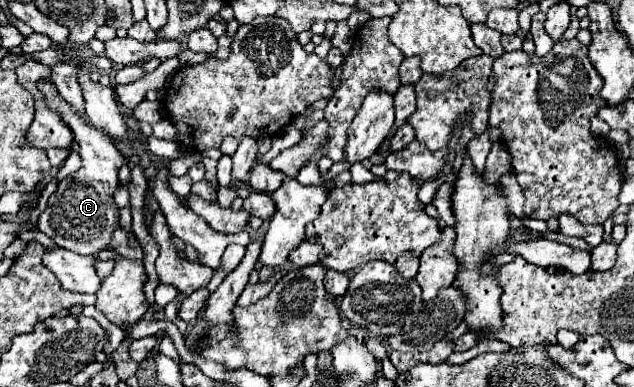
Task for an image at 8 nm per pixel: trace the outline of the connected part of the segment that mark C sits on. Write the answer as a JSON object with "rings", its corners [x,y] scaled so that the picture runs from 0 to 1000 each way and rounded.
{"rings":[[[76,212],[60,217],[66,243],[73,243],[76,274],[82,284],[91,284],[98,305],[104,305],[104,320],[117,341],[117,367],[123,372],[126,408],[129,408],[129,434],[101,460],[88,496],[76,512],[76,537],[63,553],[60,589],[76,605],[91,636],[101,636],[114,651],[123,651],[129,661],[148,661],[155,656],[164,636],[174,630],[180,594],[189,589],[189,543],[180,527],[180,491],[186,486],[186,434],[194,426],[208,437],[215,424],[202,419],[197,403],[186,393],[180,367],[161,346],[158,336],[148,336],[148,326],[136,320],[117,284],[107,274],[91,233],[79,222]]]}

